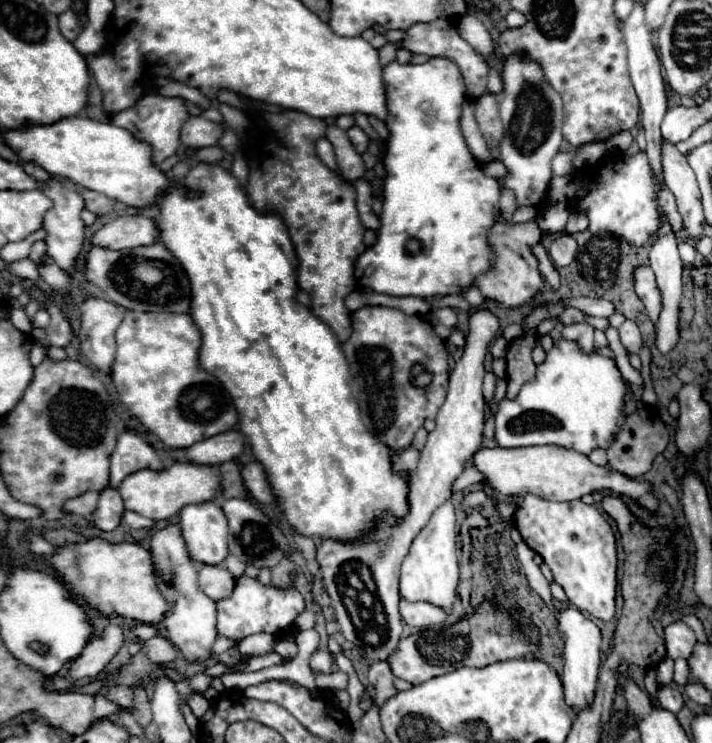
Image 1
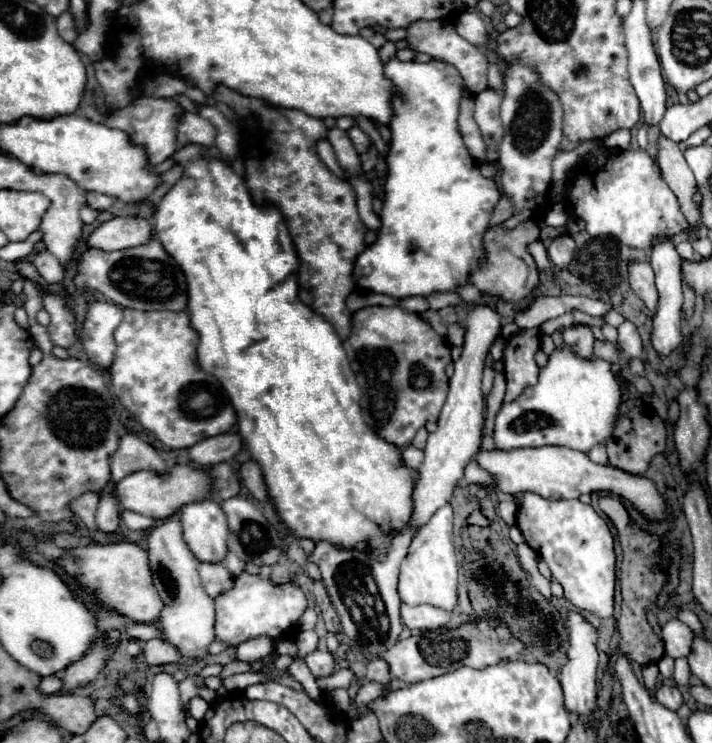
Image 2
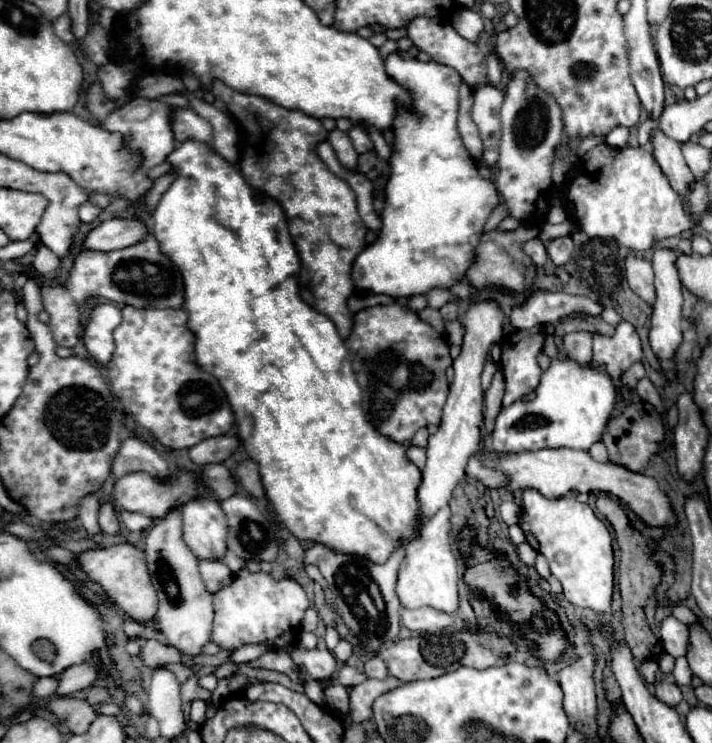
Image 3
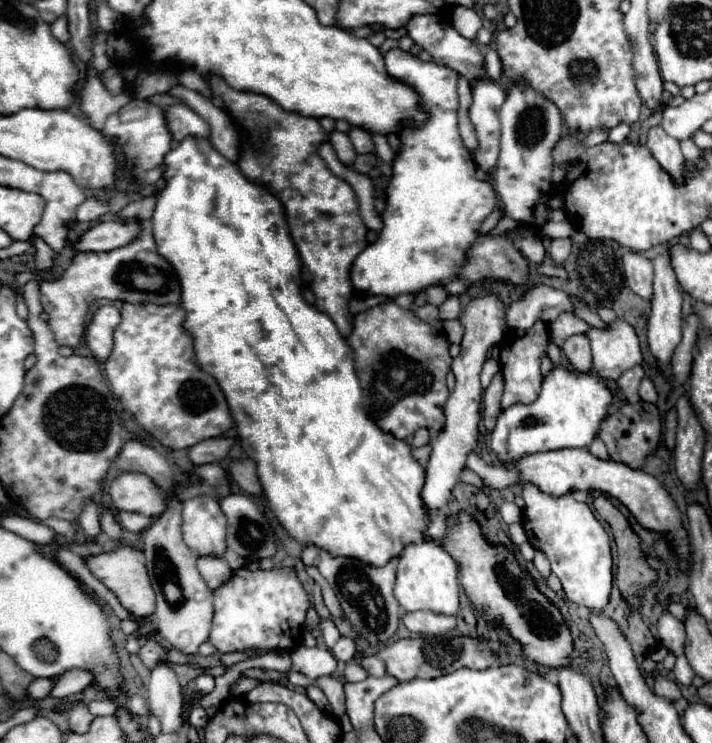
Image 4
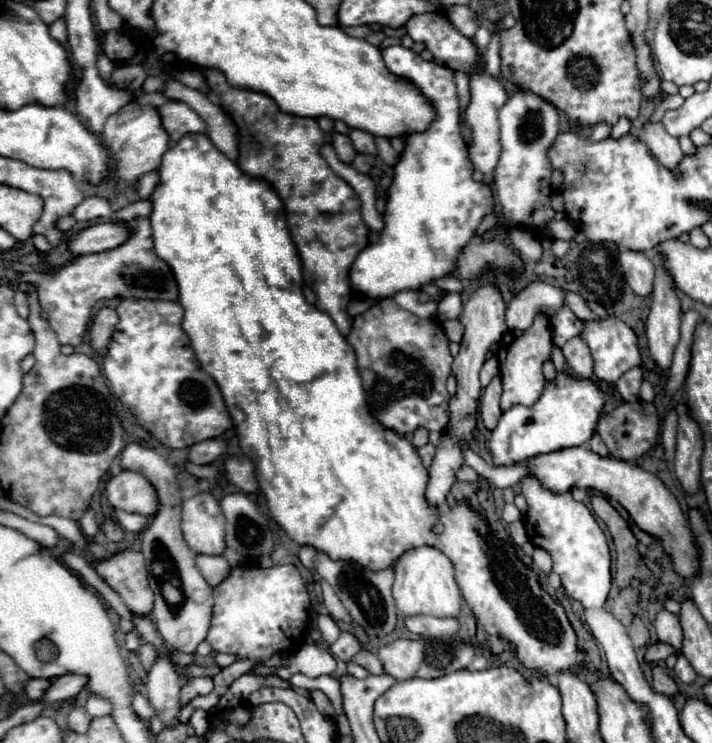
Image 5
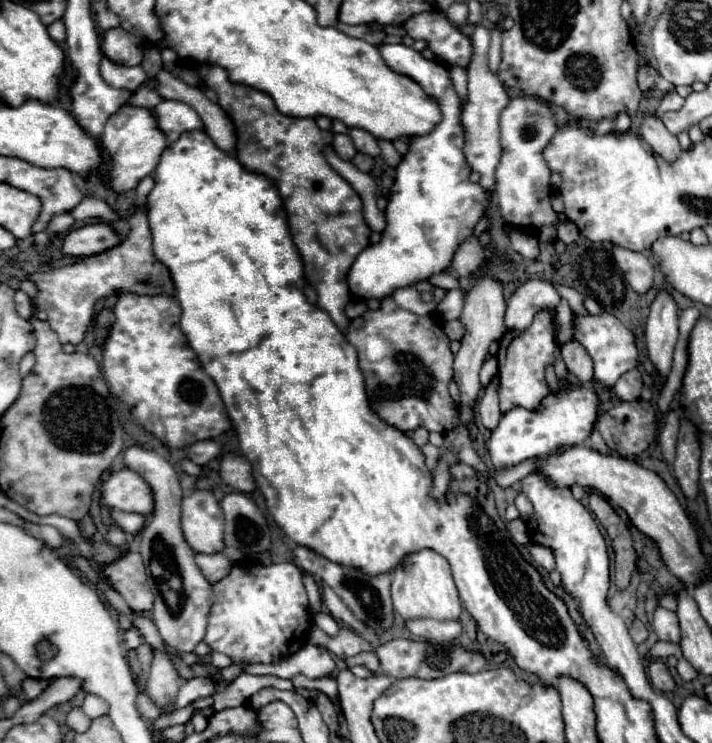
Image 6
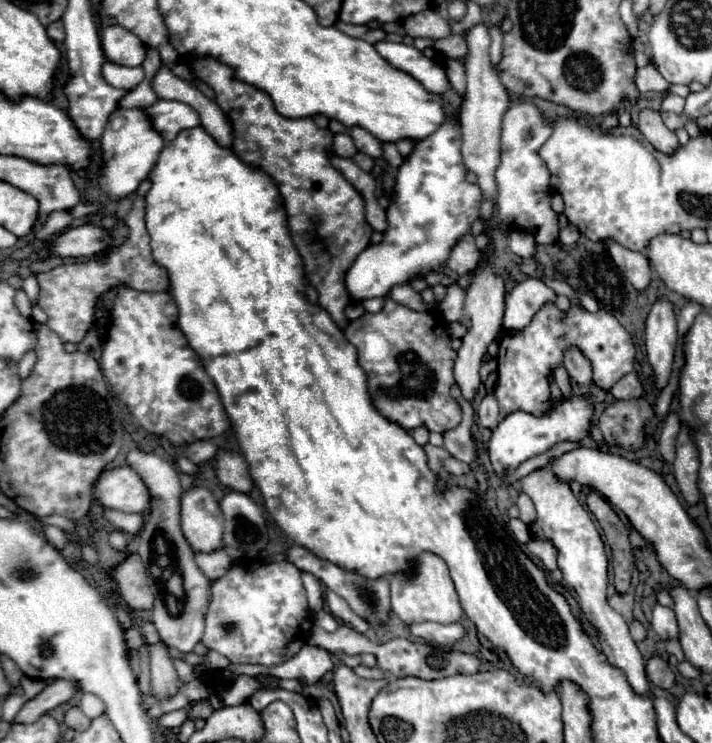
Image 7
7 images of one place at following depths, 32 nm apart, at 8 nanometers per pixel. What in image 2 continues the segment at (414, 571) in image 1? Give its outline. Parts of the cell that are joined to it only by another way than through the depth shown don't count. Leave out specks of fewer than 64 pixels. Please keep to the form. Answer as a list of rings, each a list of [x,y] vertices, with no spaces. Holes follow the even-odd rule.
[[[450,504],[440,508],[420,532],[412,538],[412,544],[408,548],[408,556],[402,562],[400,568],[400,582],[398,582],[398,594],[400,600],[408,606],[420,606],[430,604],[436,608],[442,608],[446,612],[452,612],[458,604],[458,560],[454,554],[454,542],[452,542],[452,508]]]

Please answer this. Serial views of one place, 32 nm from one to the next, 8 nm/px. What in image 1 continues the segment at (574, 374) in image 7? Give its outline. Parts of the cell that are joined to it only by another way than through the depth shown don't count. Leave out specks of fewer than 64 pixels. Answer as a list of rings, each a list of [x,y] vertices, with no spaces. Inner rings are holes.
[[[570,324],[562,330],[566,340],[572,340],[580,346],[582,352],[590,354],[594,350],[594,328],[590,324]]]

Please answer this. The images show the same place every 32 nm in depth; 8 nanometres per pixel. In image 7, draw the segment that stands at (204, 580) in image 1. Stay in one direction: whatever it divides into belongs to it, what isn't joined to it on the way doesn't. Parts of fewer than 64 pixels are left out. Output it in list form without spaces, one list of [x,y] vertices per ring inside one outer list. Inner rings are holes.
[[[218,548],[214,552],[196,552],[196,564],[210,580],[218,580],[224,572],[228,572],[232,560],[222,548]]]

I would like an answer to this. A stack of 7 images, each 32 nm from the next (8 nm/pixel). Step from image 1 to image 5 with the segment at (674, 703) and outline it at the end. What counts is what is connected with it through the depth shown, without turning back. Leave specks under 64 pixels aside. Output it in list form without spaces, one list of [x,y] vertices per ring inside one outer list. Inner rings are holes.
[[[654,664],[652,670],[650,670],[650,674],[652,674],[652,688],[656,692],[666,694],[666,696],[672,696],[672,694],[678,692],[676,682],[668,676],[668,672],[666,672],[666,668],[662,664]]]

